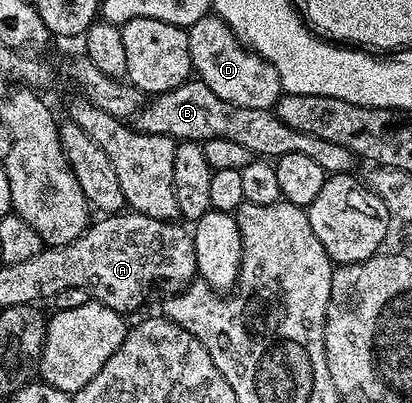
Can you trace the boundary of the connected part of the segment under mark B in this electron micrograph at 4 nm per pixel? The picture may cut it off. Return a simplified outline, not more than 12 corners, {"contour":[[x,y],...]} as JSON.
{"contour":[[201,81],[153,96],[136,127],[175,141],[236,141],[270,161],[355,170],[344,145],[229,104]]}

